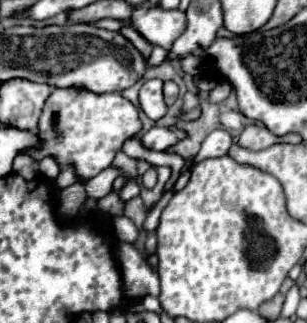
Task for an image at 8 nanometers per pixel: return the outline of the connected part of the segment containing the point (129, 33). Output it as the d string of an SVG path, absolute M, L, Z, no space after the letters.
M123 25L123 27L119 29L119 33L123 33L123 35L125 35L125 37L127 37L127 39L145 55L145 59L151 55L153 45L151 45L143 35L137 35L137 31L133 31L133 27L125 27L125 25Z

